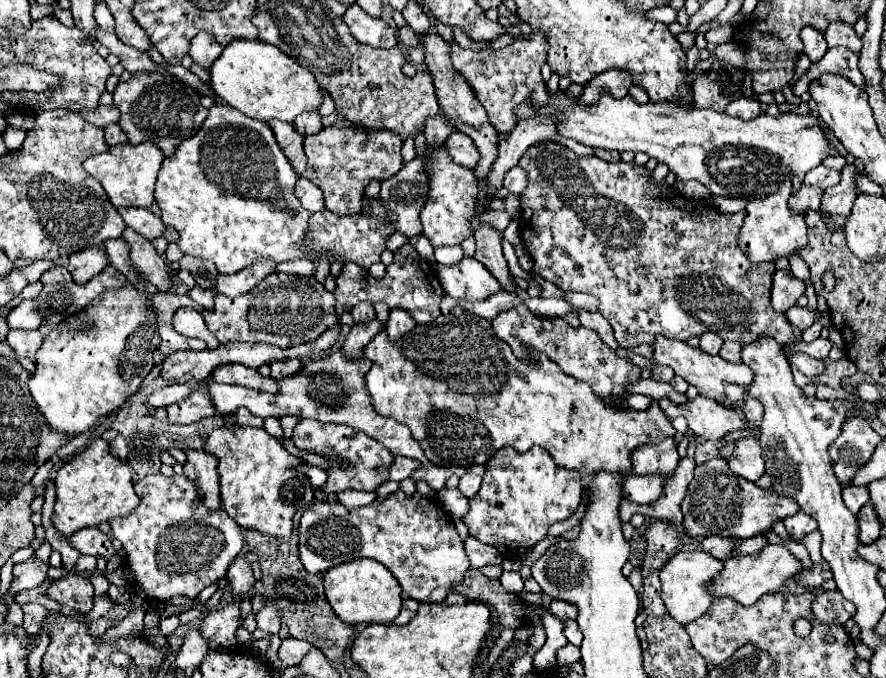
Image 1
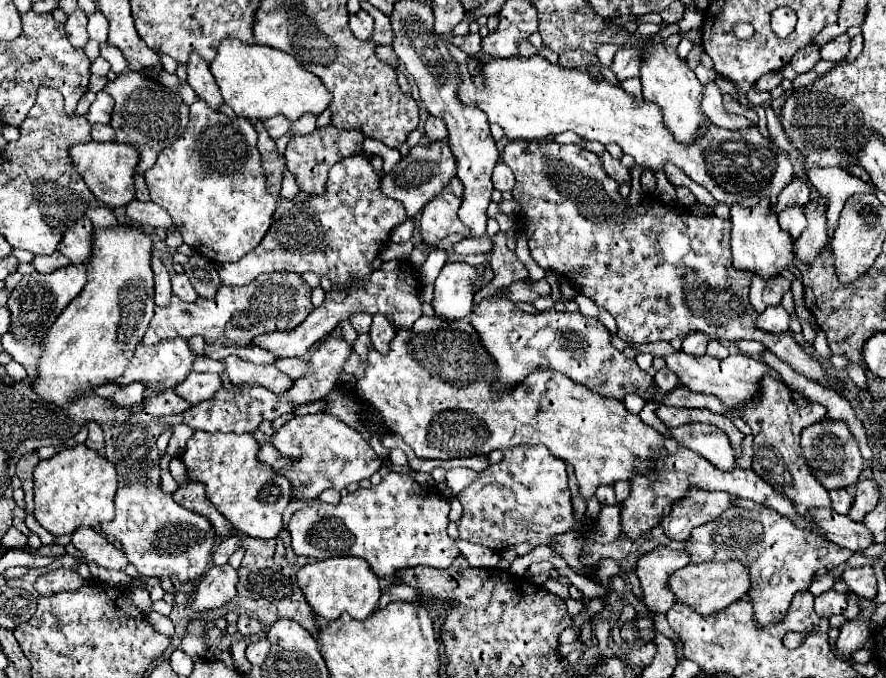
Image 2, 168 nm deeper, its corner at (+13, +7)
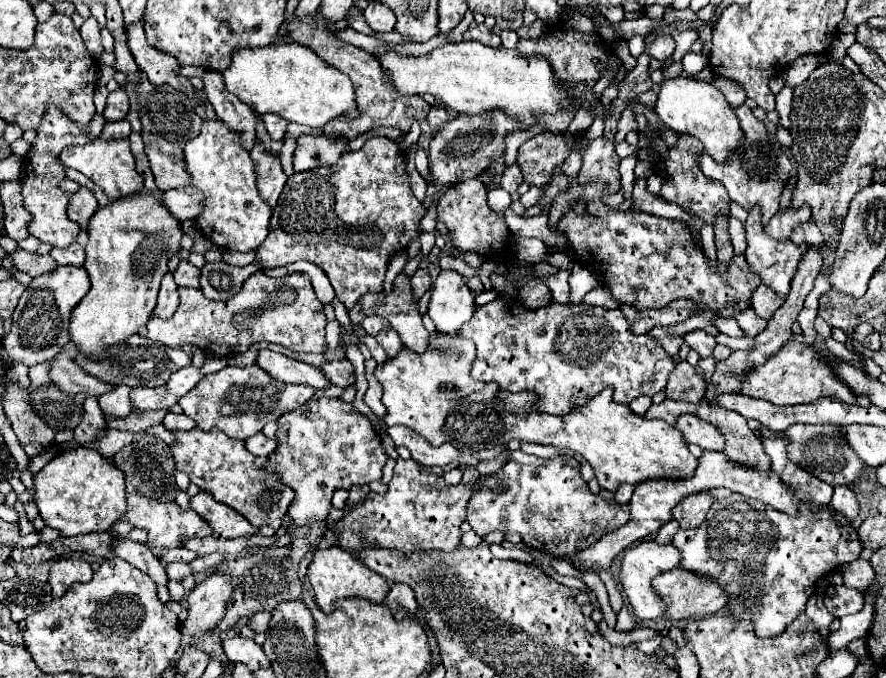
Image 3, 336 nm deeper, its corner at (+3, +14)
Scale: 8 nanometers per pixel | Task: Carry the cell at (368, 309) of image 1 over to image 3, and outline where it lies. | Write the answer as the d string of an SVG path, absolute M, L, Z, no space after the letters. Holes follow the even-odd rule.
M369 316L369 318L365 318L363 328L365 328L365 332L367 332L367 334L375 336L375 334L379 334L381 330L389 328L389 322L385 322L383 318L373 318L373 316Z

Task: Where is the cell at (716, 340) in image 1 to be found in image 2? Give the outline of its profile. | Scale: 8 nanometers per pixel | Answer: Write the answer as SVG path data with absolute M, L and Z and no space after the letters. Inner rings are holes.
M691 333L683 339L683 351L691 355L703 355L707 343L709 343L709 337L705 333Z

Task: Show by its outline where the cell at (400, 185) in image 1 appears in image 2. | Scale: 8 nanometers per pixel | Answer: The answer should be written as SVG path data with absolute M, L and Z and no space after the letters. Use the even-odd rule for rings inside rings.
M421 137L421 141L409 151L409 155L399 161L397 169L381 175L379 189L383 191L383 195L399 201L405 207L407 217L415 221L423 205L431 201L431 197L435 197L453 175L455 175L455 157L447 141L435 143L435 141L427 141L427 137Z

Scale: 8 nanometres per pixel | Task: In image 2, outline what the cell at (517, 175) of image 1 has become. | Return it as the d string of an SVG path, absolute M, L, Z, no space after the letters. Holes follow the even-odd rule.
M499 161L493 169L493 187L503 193L503 191L511 191L513 185L515 185L515 177L511 169L503 161Z

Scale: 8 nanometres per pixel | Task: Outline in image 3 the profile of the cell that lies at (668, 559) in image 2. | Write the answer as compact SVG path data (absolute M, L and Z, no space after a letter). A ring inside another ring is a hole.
M643 540L643 542L625 550L625 556L623 556L623 562L621 562L621 572L619 572L619 582L623 586L623 592L627 594L627 600L633 608L633 614L639 620L657 620L657 618L663 616L665 604L661 602L661 598L657 598L657 594L653 594L651 580L661 572L677 568L679 556L681 554L679 554L679 550L675 550L675 546L671 546L671 544L659 546L653 540Z

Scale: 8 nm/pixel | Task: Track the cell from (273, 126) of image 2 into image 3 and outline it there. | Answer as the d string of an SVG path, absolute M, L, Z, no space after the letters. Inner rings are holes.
M261 114L259 116L271 136L271 140L283 140L285 138L285 130L287 130L287 122L283 118L277 118L273 114Z

